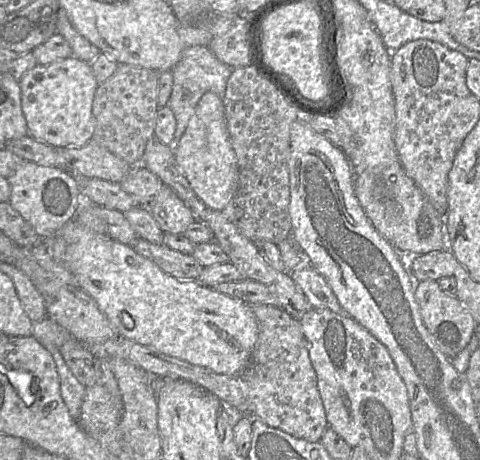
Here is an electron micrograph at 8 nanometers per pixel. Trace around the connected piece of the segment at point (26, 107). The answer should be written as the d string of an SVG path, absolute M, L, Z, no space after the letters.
M76 57L59 59L48 65L37 64L19 80L21 109L28 134L53 148L82 147L93 137L93 100L98 83L91 63Z

